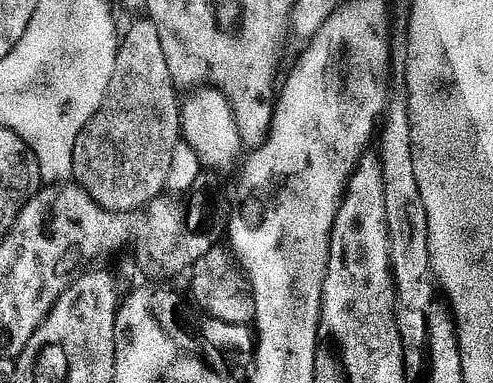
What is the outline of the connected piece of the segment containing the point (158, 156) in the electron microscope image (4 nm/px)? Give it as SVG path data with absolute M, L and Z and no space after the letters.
M147 18L134 21L129 26L128 33L125 36L123 33L122 39L119 41L116 50L116 61L114 62L114 74L110 78L110 86L104 99L104 105L96 111L94 118L90 118L90 122L82 130L72 150L73 173L88 172L89 185L87 184L87 187L90 189L90 195L94 198L94 202L98 202L98 206L102 206L111 212L137 212L146 208L147 204L152 200L157 200L165 189L168 188L168 175L170 174L172 155L176 145L181 143L182 140L182 125L180 122L182 104L179 99L176 101L176 96L178 96L178 89L172 84L170 70L166 66L166 54L162 54L162 38L158 38L158 26L154 26L154 22Z

